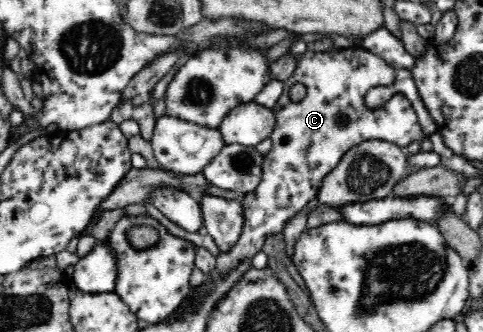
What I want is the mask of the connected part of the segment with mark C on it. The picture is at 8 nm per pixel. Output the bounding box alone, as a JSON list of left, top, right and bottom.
[206,47,428,281]

